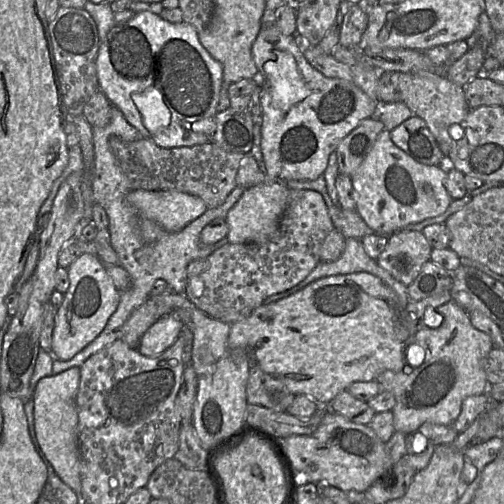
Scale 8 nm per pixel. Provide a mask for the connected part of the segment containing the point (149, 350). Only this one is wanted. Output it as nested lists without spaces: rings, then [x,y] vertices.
[[[176,313],[159,318],[142,336],[138,352],[147,357],[162,354],[177,340],[184,327]]]

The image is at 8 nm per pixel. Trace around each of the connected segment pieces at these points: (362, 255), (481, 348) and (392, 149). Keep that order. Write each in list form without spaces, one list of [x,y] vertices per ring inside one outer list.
[[[346,238],[344,251],[336,261],[319,262],[303,281],[291,289],[266,298],[264,304],[292,295],[318,279],[356,272],[367,272],[381,279],[396,294],[403,313],[410,301],[407,286],[393,278],[390,273],[379,266],[376,260],[369,257],[361,241],[356,238]]]
[[[452,300],[441,305],[438,312],[443,316],[443,322],[438,328],[421,329],[408,339],[406,349],[411,344],[423,348],[422,364],[414,368],[407,368],[406,365],[403,371],[398,372],[386,370],[375,379],[381,390],[390,392],[395,398],[395,405],[391,411],[394,428],[397,432],[409,434],[424,423],[452,425],[461,412],[463,401],[468,396],[487,393],[487,389],[490,387],[483,368],[483,360],[494,348],[491,338],[476,329],[471,323],[468,312]]]
[[[384,129],[358,170],[351,176],[356,210],[369,228],[389,236],[408,225],[443,214],[452,202],[446,189],[447,169],[425,165],[398,148]]]

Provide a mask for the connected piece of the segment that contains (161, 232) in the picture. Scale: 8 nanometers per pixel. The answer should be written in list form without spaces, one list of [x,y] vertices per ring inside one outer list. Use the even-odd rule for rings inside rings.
[[[113,105],[109,124],[105,127],[93,127],[95,162],[93,198],[96,203],[104,208],[108,216],[111,245],[118,256],[120,266],[128,272],[131,278],[131,286],[128,290],[120,292],[120,301],[116,311],[94,341],[68,361],[58,359],[53,361],[53,375],[62,373],[72,367],[81,367],[91,355],[121,339],[123,324],[132,312],[149,298],[150,290],[156,280],[163,279],[168,282],[175,294],[185,292],[188,264],[193,260],[204,259],[215,251],[214,244],[203,245],[201,243],[200,234],[202,229],[215,219],[226,219],[228,211],[240,199],[246,189],[236,186],[222,205],[207,209],[200,217],[190,222],[182,230],[168,232],[155,222],[145,218],[127,201],[127,194],[132,190],[110,148],[109,139],[112,136],[120,137],[125,141],[137,141],[144,139],[144,137],[136,128],[129,124],[122,112]]]

